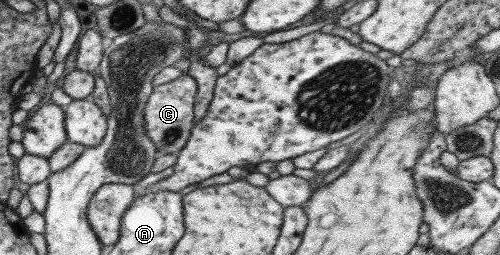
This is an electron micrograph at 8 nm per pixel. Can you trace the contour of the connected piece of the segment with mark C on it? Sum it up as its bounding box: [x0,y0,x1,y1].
[142,73,196,155]

